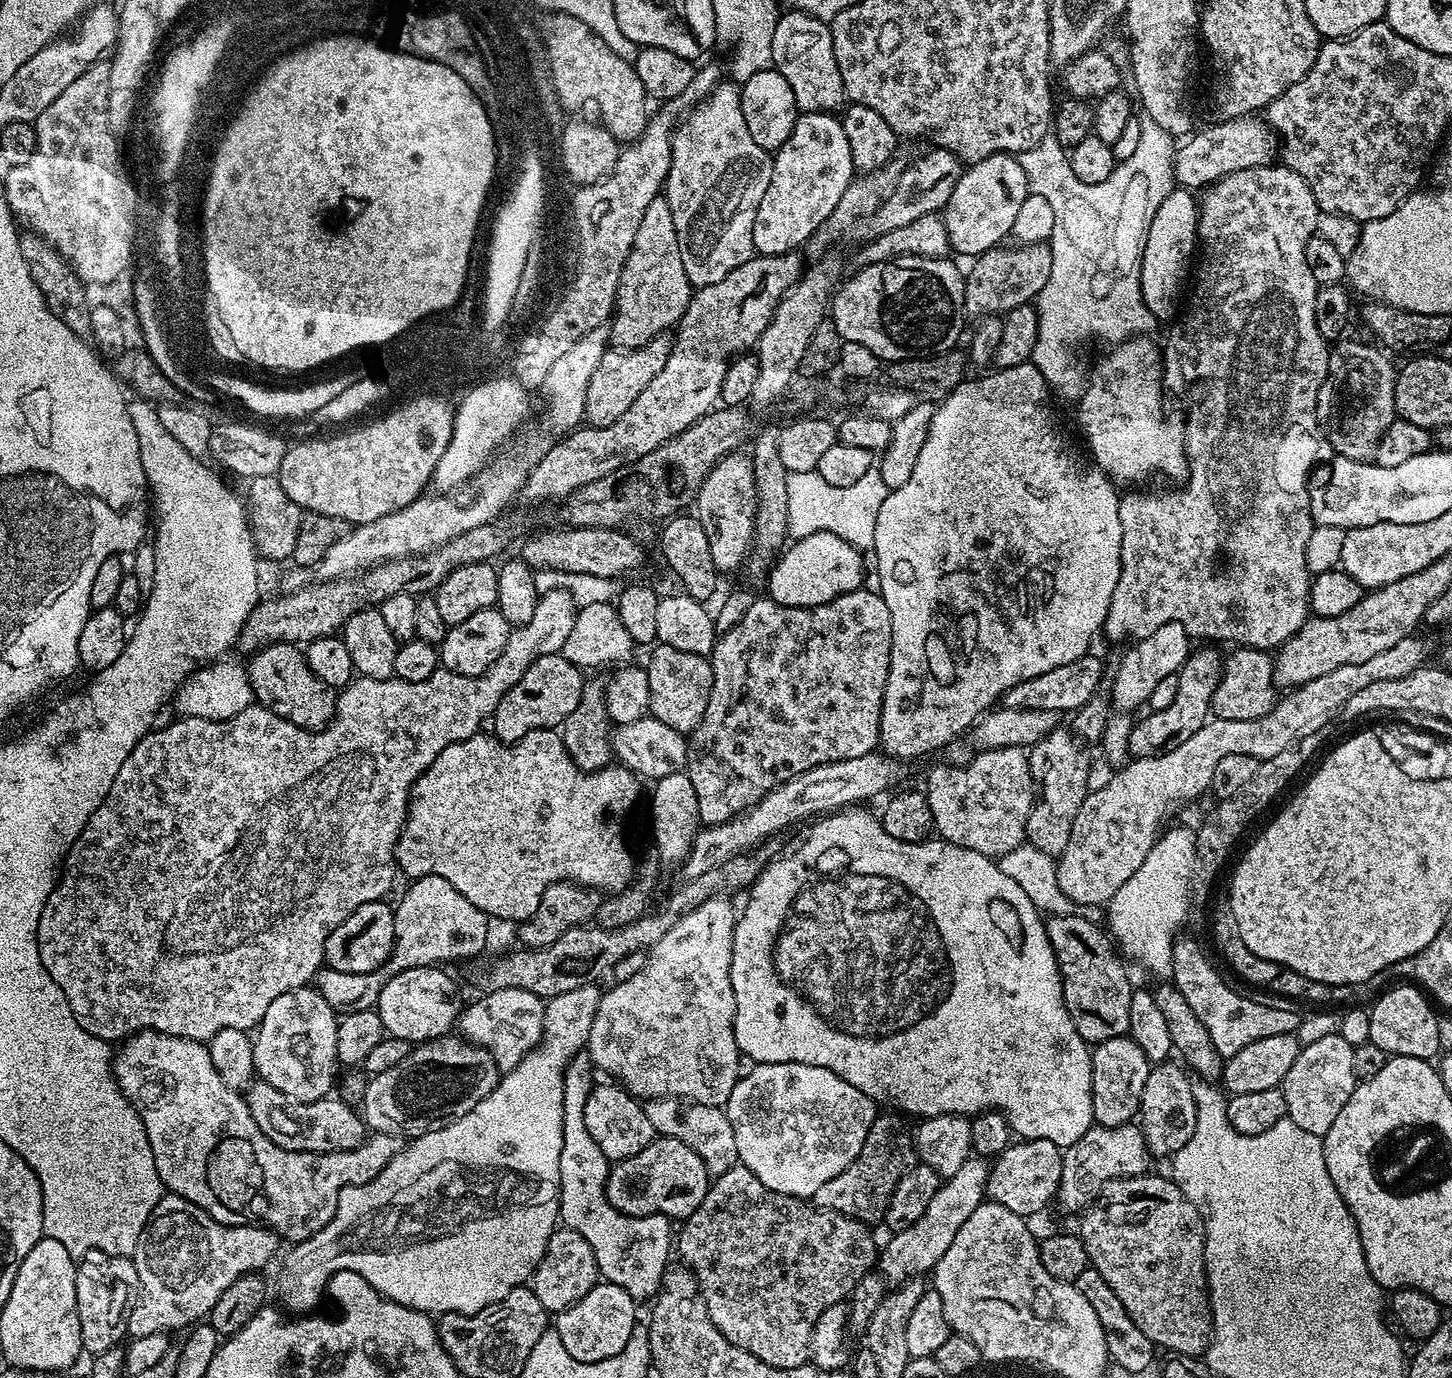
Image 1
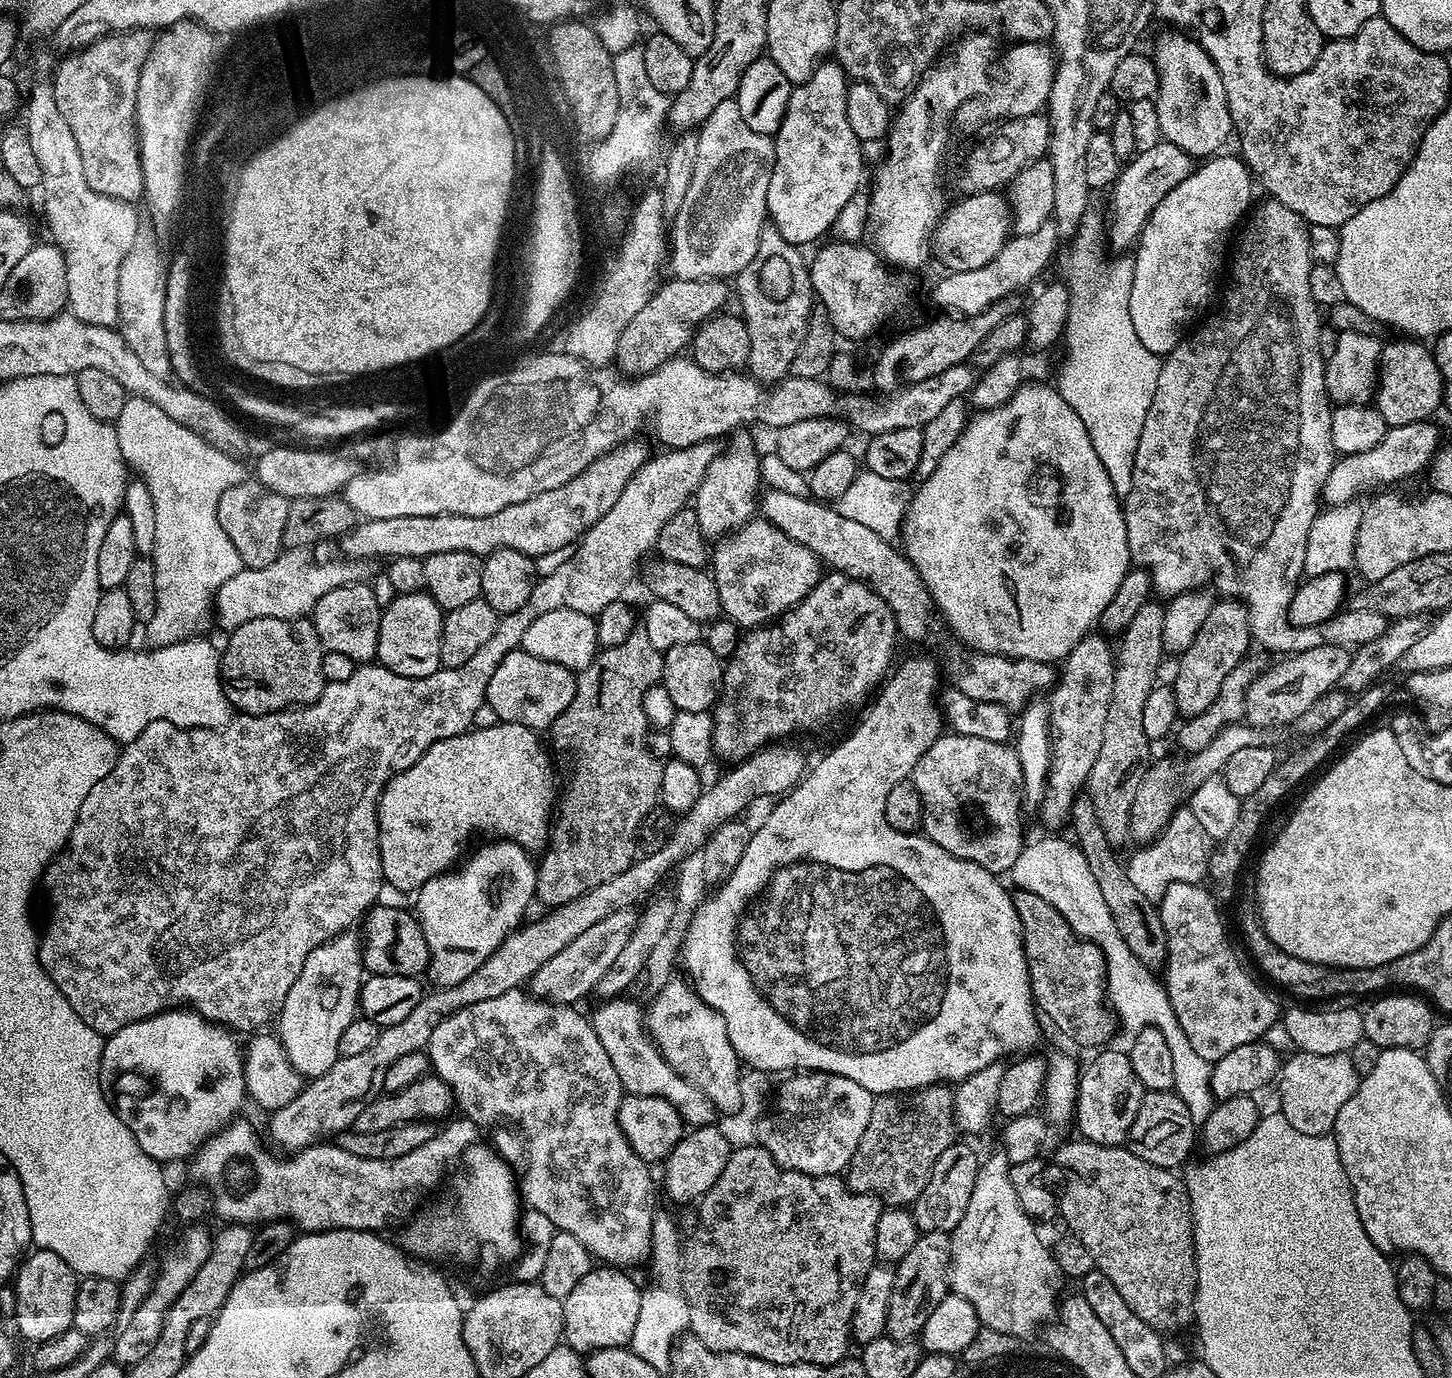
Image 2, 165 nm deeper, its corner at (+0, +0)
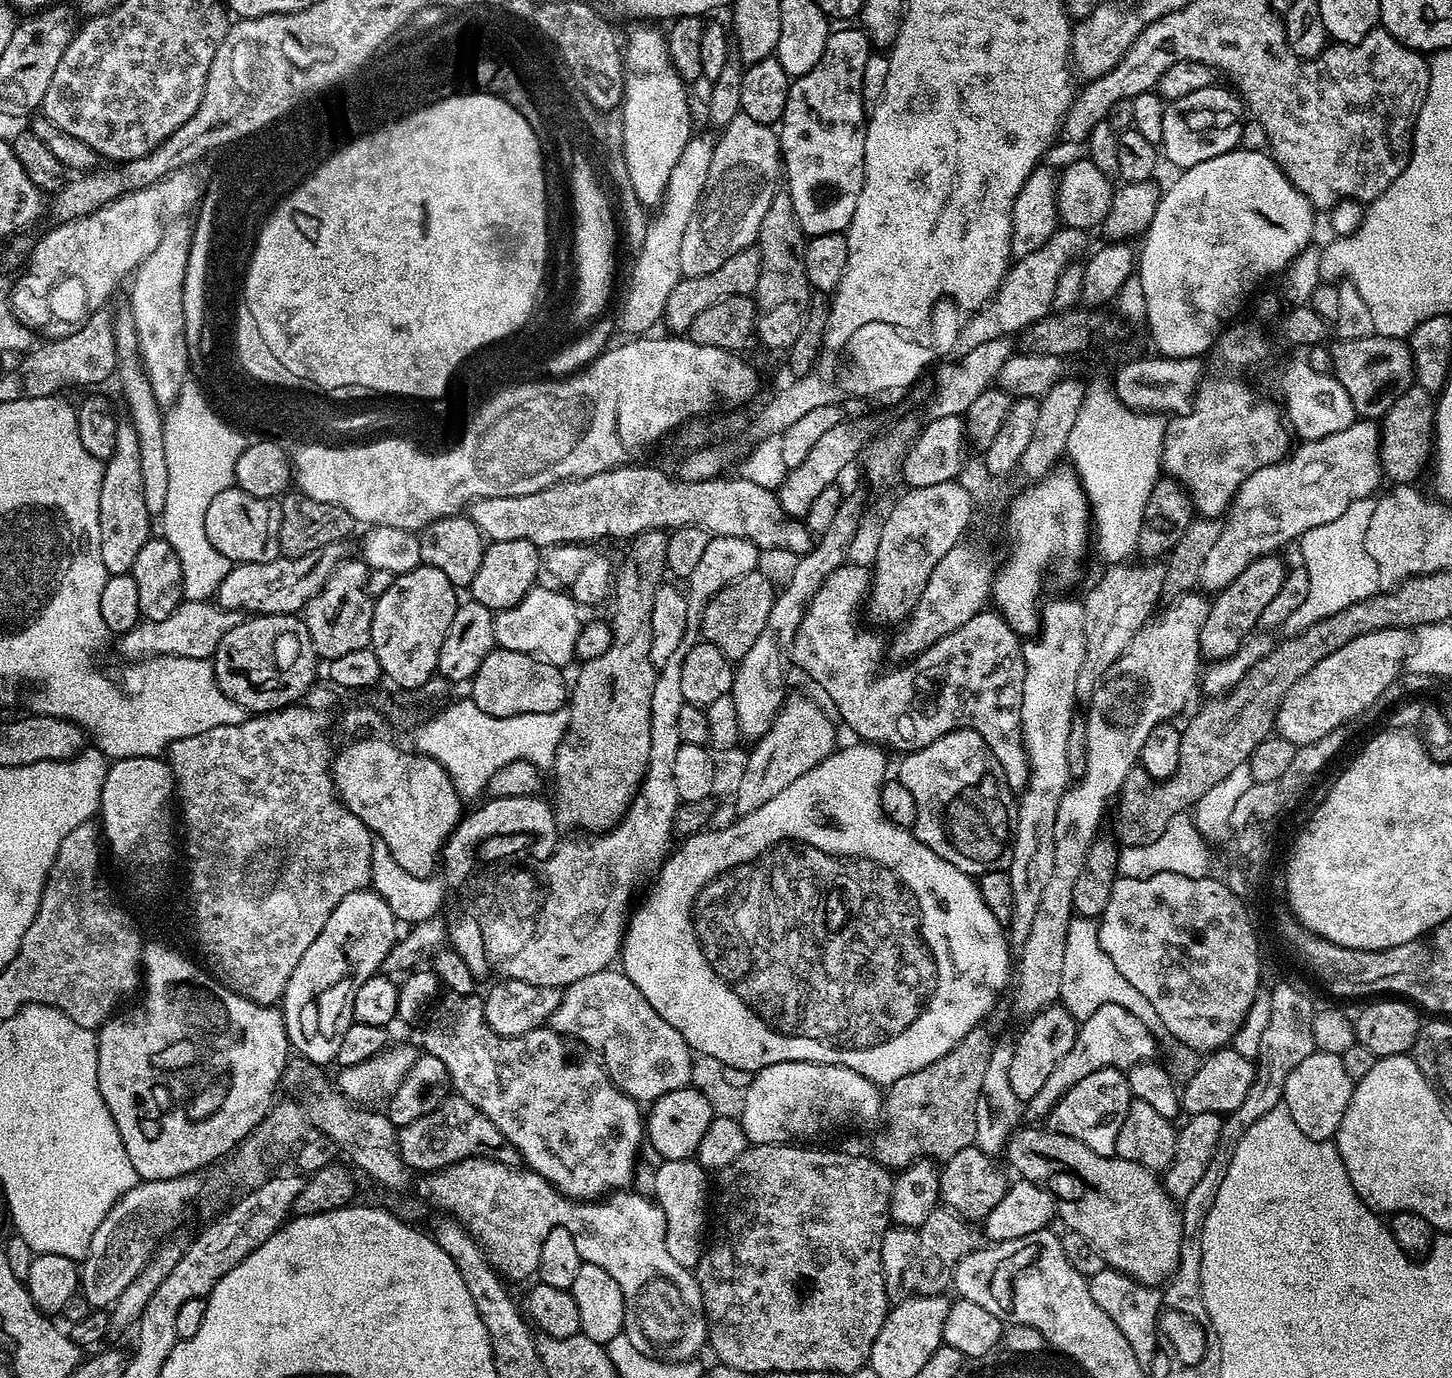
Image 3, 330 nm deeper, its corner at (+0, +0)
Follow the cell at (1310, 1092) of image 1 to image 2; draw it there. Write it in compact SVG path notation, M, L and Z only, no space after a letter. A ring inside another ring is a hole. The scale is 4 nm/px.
M1297 1051L1283 1061L1278 1073L1278 1085L1280 1084L1279 1115L1284 1116L1286 1122L1290 1122L1290 1126L1294 1126L1294 1130L1300 1131L1301 1134L1329 1135L1336 1127L1338 1110L1342 1110L1342 1106L1346 1106L1346 1102L1350 1102L1350 1098L1356 1093L1361 1079L1354 1070L1354 1062L1350 1062L1347 1054L1312 1054Z

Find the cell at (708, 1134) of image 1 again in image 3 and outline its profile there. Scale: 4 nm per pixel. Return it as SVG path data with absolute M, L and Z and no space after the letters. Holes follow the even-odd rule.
M612 971L586 974L586 978L578 978L578 982L563 989L550 1027L565 1037L577 1036L586 1047L593 1048L599 1063L616 1087L637 1102L651 1102L662 1094L689 1087L692 1084L692 1049L682 1034L678 1034L678 1030L674 1030L674 1026L670 1026L670 1022L666 1022L666 1018L662 1018L662 1014L658 1014L658 1010L654 1010L646 998L642 998L642 990L638 990L623 971Z

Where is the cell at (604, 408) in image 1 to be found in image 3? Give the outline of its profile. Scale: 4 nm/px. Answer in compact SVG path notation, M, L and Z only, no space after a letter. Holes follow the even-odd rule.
M756 246L746 250L738 250L734 258L726 258L718 270L710 270L710 274L701 276L686 276L680 279L678 286L670 290L670 298L666 298L666 310L662 320L666 325L668 323L669 333L684 334L694 318L702 314L702 310L707 310L714 306L714 302L722 302L731 296L752 296L758 286L759 270L762 268L762 258L760 249Z

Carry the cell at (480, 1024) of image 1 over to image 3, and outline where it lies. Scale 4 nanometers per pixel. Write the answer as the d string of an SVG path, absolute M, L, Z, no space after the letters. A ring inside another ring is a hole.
M479 995L446 996L431 1009L432 1017L422 1030L422 1044L427 1055L439 1058L446 1065L455 1095L482 1110L516 1147L521 1161L564 1196L572 1200L598 1200L627 1189L638 1163L640 1140L642 1144L646 1136L641 1105L617 1088L595 1059L571 1060L564 1049L565 1037L550 1026L521 1036L500 1036L486 1022L484 1001Z

